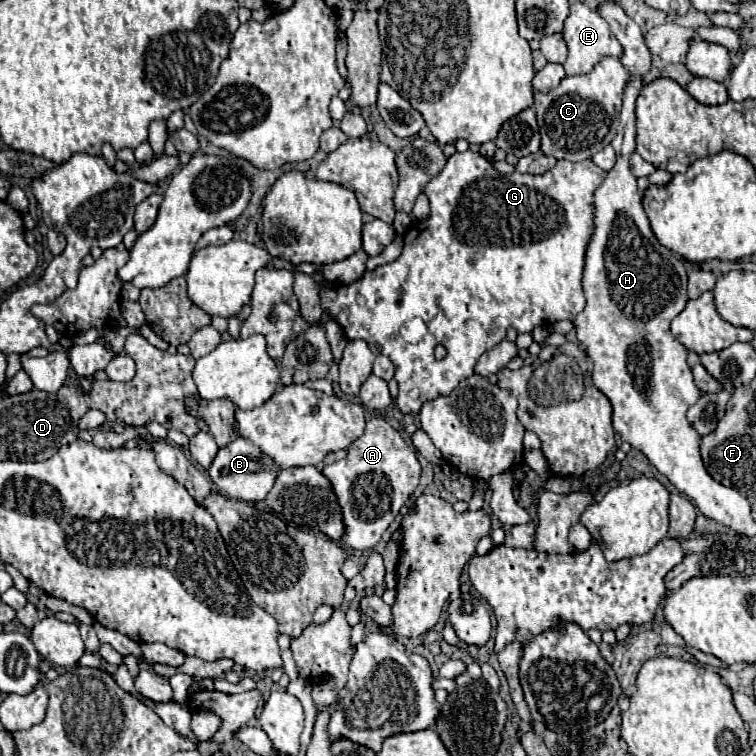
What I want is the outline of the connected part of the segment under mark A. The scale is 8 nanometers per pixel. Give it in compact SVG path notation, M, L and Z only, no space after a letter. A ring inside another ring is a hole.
M371 417L365 433L347 447L347 457L323 467L323 475L331 481L337 501L343 509L345 537L343 543L365 551L379 543L383 531L399 515L401 507L409 501L419 485L421 463L417 451L405 443L395 427L383 417Z

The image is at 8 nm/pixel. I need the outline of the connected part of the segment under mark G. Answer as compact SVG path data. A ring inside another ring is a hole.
M473 151L455 153L447 159L441 173L427 183L425 195L427 197L431 195L429 197L431 199L431 217L427 217L427 221L421 221L421 223L415 223L415 225L409 227L409 231L405 233L403 253L399 255L397 261L381 265L375 271L365 271L365 275L351 285L341 285L341 287L331 287L331 289L319 287L323 307L329 309L331 315L337 319L337 323L343 327L347 339L367 341L367 345L371 347L373 353L379 353L379 349L383 347L383 355L387 355L393 361L395 379L399 383L399 395L397 395L395 403L401 409L401 413L417 413L425 401L435 399L437 395L449 395L461 381L465 381L467 377L473 375L473 367L475 367L477 359L483 355L483 351L493 349L505 337L505 331L509 327L515 327L521 333L531 333L537 325L549 325L549 323L563 321L563 319L573 321L575 315L583 311L585 295L582 290L581 273L583 273L583 255L585 255L587 239L591 235L593 191L603 183L606 176L607 173L603 169L599 169L591 159L576 163L557 161L557 165L553 169L549 169L545 175L523 175L523 173L499 175L499 171L495 171L483 155L473 153ZM415 318L420 318L427 323L428 332L423 341L412 344L401 337L400 329L407 321ZM437 343L443 343L447 347L447 357L441 359L441 361L437 361L435 355L433 355L433 349L435 349Z

